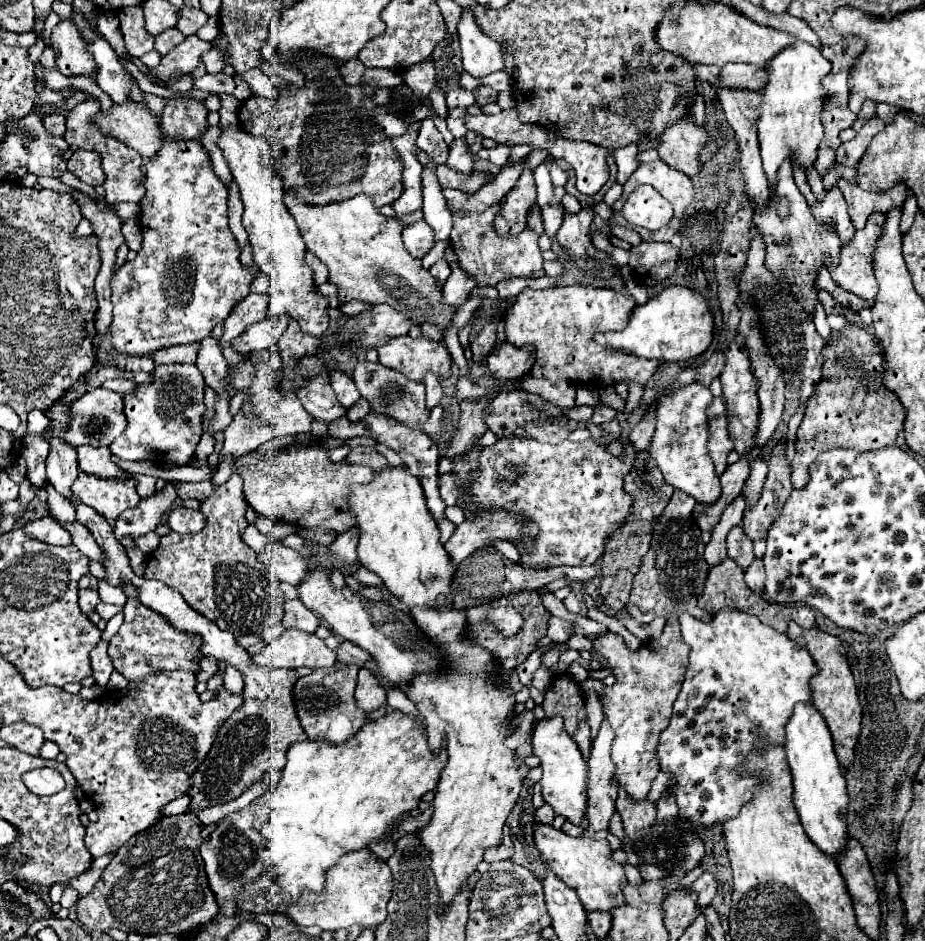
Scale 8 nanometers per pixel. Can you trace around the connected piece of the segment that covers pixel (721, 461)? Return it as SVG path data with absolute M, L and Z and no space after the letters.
M723 397L713 399L711 407L707 409L707 419L709 419L709 457L715 463L715 473L721 475L727 469L727 453L733 449L733 443L727 433L727 423L725 423L725 401Z

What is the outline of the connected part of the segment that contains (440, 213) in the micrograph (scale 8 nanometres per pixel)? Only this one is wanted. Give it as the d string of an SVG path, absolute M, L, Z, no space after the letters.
M431 167L423 169L421 185L423 185L423 197L425 197L425 201L423 201L425 221L433 227L437 241L449 239L449 231L453 227L453 215L447 209L445 197L441 193L441 185L435 175L435 169L431 169Z

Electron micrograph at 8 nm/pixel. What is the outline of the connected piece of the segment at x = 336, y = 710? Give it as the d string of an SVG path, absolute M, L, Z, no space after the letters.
M347 665L341 671L315 669L311 675L301 677L295 683L295 707L297 707L297 715L309 739L343 743L365 725L367 713L357 707L355 697L353 697L357 671L359 671L357 665Z

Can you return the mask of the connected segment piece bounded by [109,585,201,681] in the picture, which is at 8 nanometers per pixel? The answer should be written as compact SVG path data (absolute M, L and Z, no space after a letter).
M123 585L123 591L127 595L127 603L123 607L125 619L119 631L109 641L109 655L111 655L113 667L121 675L125 675L125 679L129 681L143 679L145 675L155 671L173 671L173 669L193 671L193 663L189 663L189 659L193 659L193 655L201 655L197 647L197 639L193 639L191 635L185 635L183 631L173 631L173 627L169 627L169 623L165 623L161 615L137 603L133 599L133 587Z

